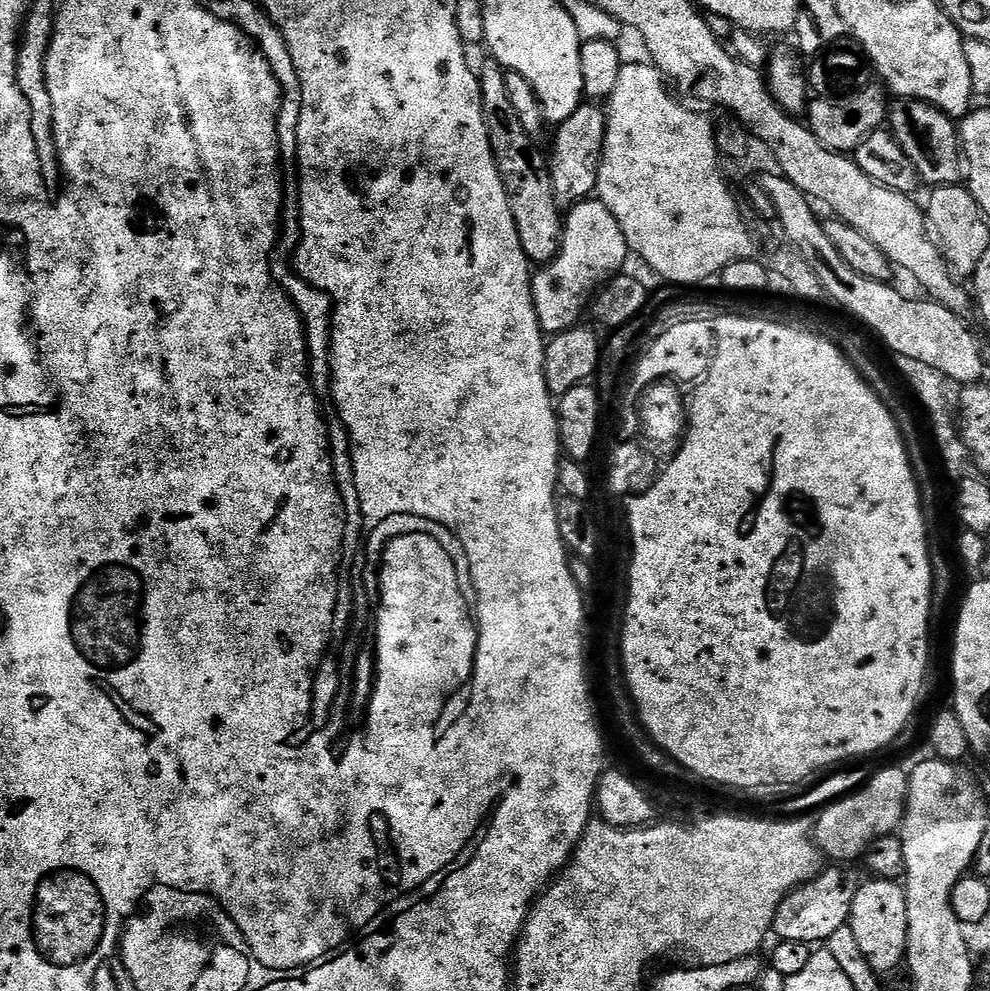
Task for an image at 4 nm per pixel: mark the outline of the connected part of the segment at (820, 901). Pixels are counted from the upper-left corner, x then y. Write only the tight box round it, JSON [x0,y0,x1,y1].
[770,867,856,946]

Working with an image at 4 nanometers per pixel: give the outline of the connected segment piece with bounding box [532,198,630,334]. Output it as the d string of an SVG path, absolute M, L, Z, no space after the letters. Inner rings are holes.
M599 198L581 200L567 209L560 253L533 275L532 297L541 329L555 334L573 327L589 307L589 297L621 271L630 257L622 226ZM589 295L589 296L588 296ZM588 296L588 297L587 297Z

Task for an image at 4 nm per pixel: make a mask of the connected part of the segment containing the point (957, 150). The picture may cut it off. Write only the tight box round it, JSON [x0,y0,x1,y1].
[886,98,962,185]

